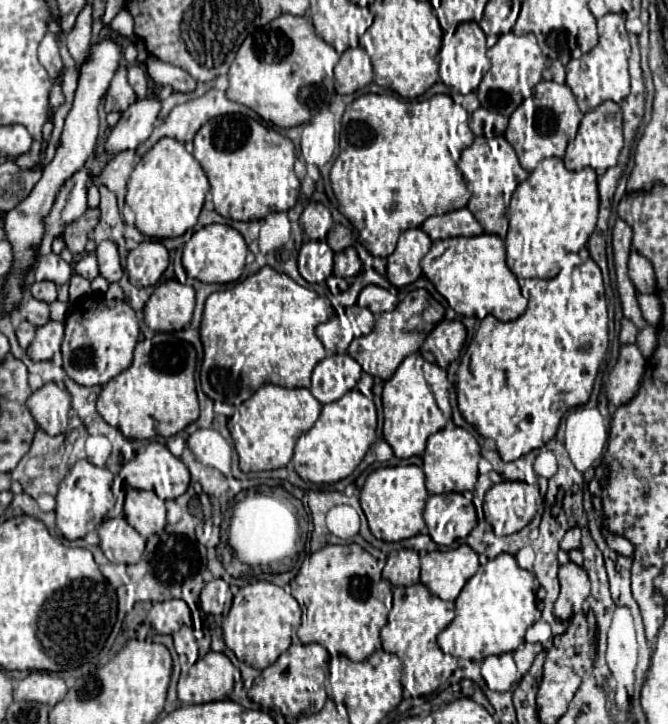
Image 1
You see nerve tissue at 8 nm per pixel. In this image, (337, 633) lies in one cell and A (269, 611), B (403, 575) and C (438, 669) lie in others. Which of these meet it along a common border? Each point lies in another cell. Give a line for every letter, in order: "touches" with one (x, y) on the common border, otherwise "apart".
A: touches (299, 607)
B: touches (385, 578)
C: touches (388, 613)

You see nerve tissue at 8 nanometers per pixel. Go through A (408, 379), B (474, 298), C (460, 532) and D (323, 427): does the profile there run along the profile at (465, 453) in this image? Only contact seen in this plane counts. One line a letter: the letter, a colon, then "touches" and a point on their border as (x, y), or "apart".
A: touches (429, 436)
B: apart
C: touches (447, 492)
D: apart

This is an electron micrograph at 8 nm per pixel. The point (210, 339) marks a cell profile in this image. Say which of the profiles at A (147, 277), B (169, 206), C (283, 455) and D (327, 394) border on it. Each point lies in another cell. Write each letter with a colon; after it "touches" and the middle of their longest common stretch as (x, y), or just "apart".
A: apart
B: apart
C: touches (274, 384)
D: touches (313, 370)

